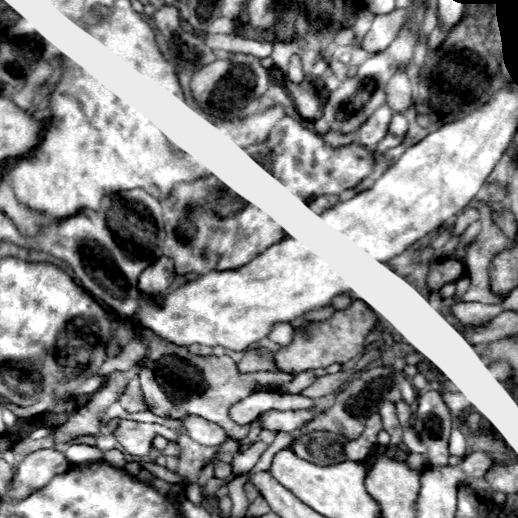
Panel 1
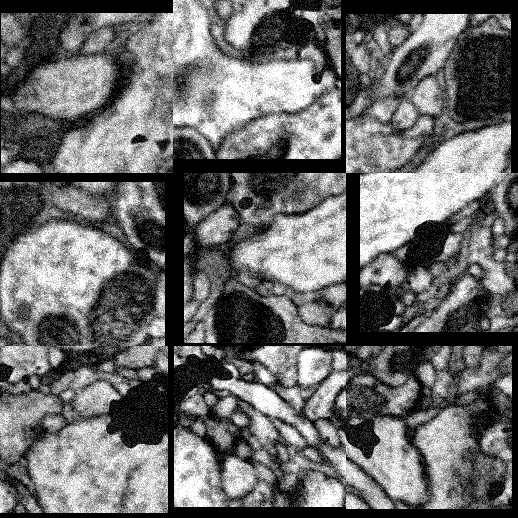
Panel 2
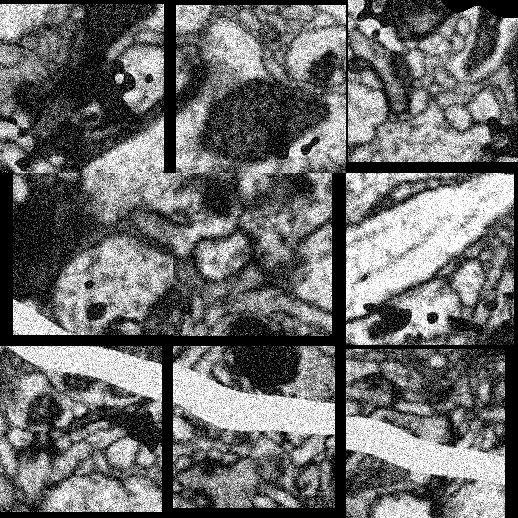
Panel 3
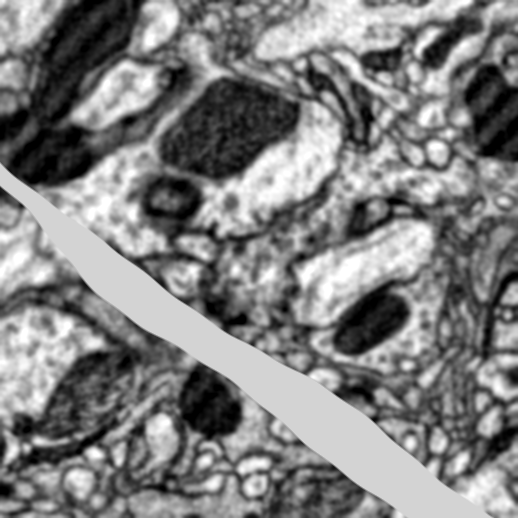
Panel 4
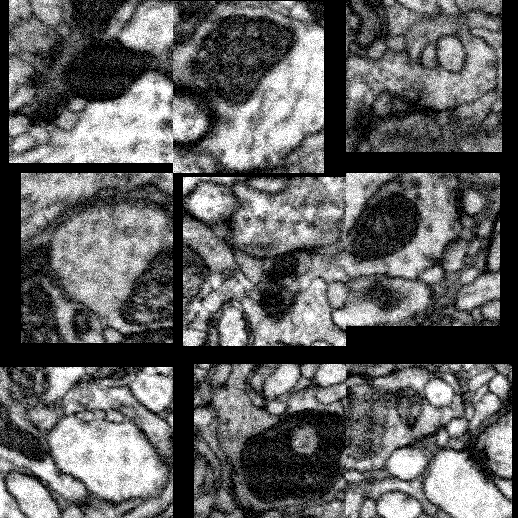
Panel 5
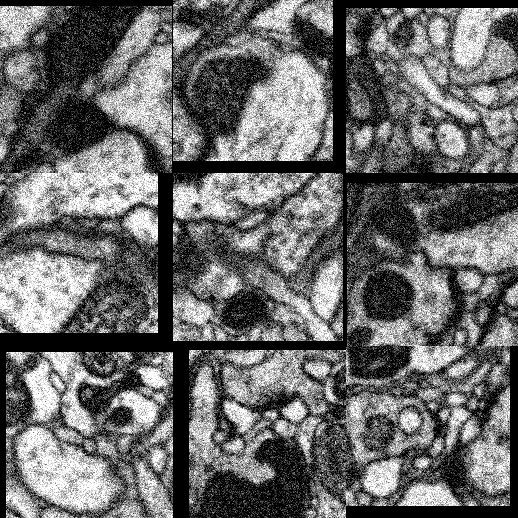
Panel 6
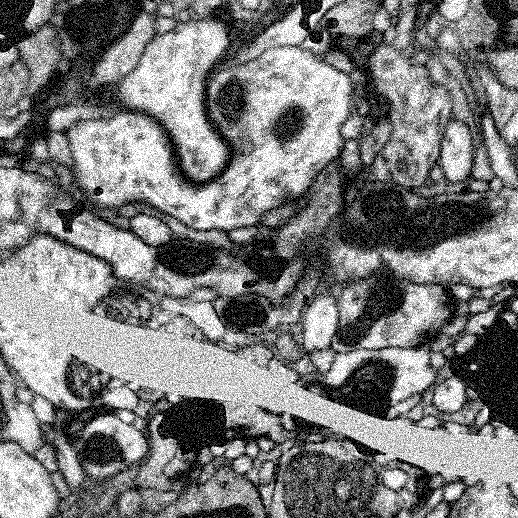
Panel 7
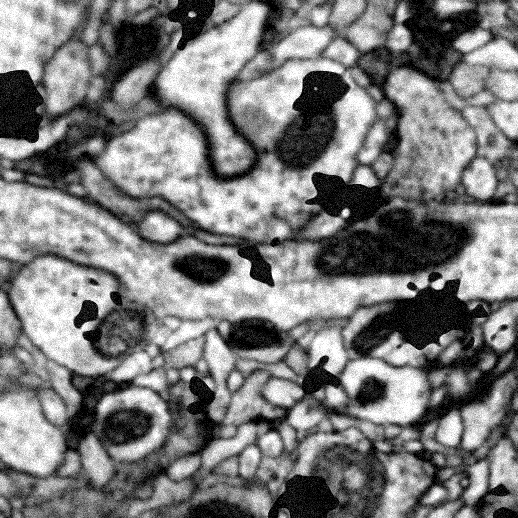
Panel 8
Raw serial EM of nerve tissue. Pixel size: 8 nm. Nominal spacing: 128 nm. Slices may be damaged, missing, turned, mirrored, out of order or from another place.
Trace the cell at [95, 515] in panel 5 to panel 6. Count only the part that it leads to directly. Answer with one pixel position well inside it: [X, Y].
[129, 517]

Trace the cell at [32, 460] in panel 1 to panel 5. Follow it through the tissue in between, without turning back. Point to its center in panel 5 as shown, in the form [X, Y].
[156, 391]

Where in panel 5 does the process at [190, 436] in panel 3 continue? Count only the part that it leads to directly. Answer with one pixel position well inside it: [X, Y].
[193, 341]

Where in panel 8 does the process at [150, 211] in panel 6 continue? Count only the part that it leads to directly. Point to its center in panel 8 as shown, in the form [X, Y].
[162, 230]

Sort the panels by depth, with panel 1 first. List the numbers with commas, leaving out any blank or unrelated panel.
1, 2, 3, 4, 5, 6, 7, 8

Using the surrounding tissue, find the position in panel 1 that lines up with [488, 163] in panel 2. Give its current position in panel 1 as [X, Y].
[466, 168]

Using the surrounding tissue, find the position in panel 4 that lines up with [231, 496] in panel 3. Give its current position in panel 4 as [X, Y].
[185, 517]

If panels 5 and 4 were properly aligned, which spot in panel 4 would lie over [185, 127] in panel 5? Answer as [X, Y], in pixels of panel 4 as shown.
[181, 201]

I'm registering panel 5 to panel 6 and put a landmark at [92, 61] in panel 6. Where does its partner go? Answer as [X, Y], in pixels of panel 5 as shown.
[125, 6]

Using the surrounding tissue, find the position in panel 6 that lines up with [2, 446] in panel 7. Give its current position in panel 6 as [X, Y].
[31, 426]

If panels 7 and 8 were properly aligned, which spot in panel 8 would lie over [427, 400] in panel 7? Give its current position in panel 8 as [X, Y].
[433, 421]

